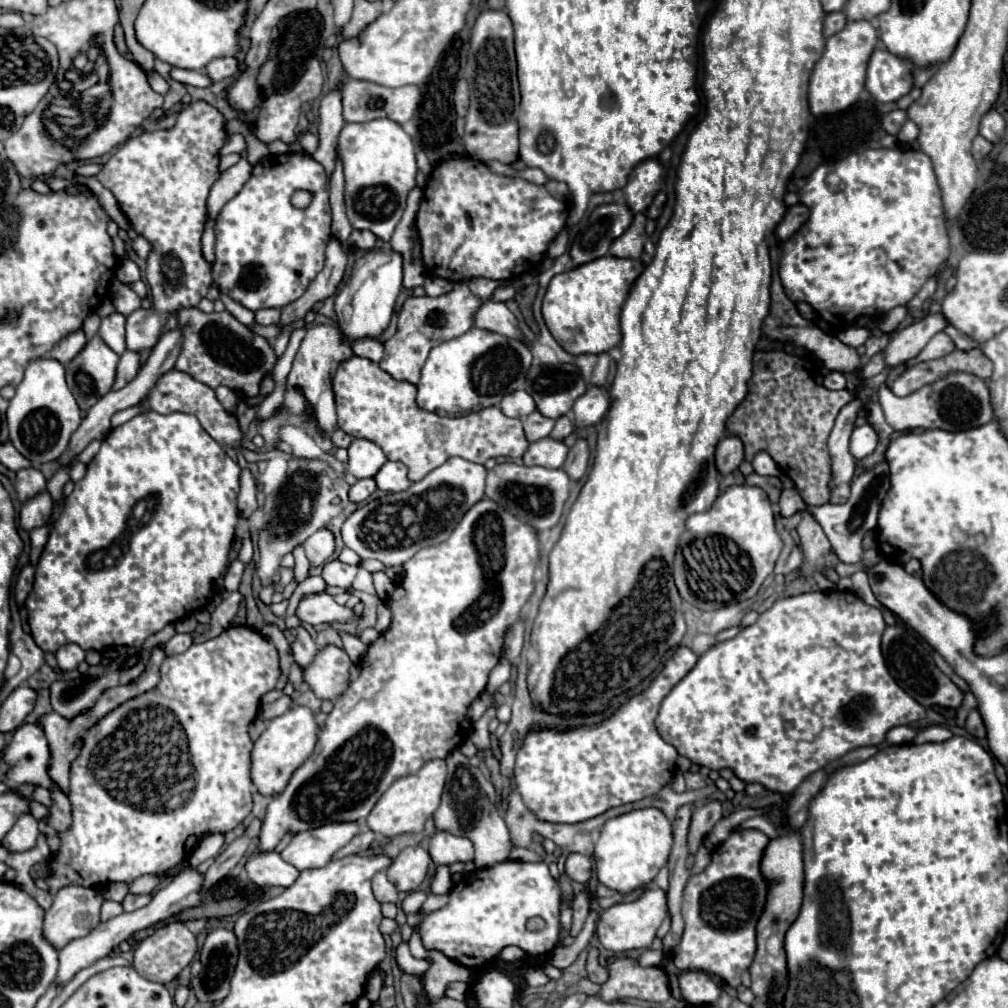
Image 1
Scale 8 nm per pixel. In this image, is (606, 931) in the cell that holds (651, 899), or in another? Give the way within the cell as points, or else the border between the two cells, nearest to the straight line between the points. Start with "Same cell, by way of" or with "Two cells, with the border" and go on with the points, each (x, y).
Same cell, by way of (605, 928)

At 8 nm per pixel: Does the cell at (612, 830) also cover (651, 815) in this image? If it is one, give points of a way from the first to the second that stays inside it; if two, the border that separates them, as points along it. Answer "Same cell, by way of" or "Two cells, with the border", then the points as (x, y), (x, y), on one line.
Same cell, by way of (631, 819)

